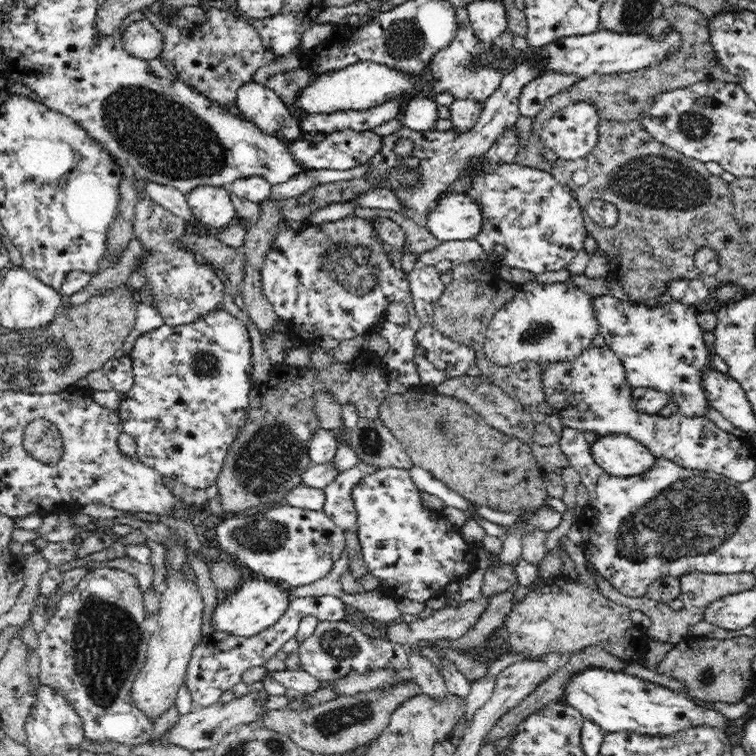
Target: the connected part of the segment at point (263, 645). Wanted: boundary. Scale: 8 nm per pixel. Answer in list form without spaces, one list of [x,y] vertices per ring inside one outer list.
[[[332,595],[318,597],[295,598],[286,612],[272,625],[254,635],[238,635],[213,631],[202,637],[202,642],[195,647],[191,654],[185,683],[192,695],[192,702],[198,707],[208,707],[216,704],[222,694],[232,690],[242,675],[252,666],[266,666],[266,662],[281,650],[282,645],[297,633],[302,620],[314,616],[318,622],[342,621],[346,614],[346,602]]]

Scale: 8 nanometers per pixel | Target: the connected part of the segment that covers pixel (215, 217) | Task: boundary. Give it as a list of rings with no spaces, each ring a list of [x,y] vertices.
[[[196,186],[187,194],[187,201],[195,218],[195,222],[190,224],[191,227],[202,224],[222,228],[230,225],[232,220],[238,219],[232,195],[226,186]]]

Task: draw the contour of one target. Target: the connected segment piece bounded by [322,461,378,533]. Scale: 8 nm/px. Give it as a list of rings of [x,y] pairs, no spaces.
[[[359,461],[350,470],[341,472],[330,484],[324,488],[325,503],[323,513],[329,515],[335,522],[336,526],[342,530],[357,532],[357,510],[354,501],[351,500],[351,490],[364,475],[376,472],[376,467],[369,466],[365,462]]]

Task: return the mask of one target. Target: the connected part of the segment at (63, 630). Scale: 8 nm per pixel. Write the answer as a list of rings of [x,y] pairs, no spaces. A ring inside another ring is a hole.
[[[111,567],[92,569],[82,576],[71,592],[66,592],[56,602],[56,613],[38,634],[36,654],[40,660],[40,682],[51,684],[70,699],[74,709],[81,715],[86,740],[136,746],[149,742],[154,734],[154,721],[147,720],[138,708],[130,704],[131,687],[146,662],[147,644],[151,635],[146,630],[142,594],[133,574]]]

